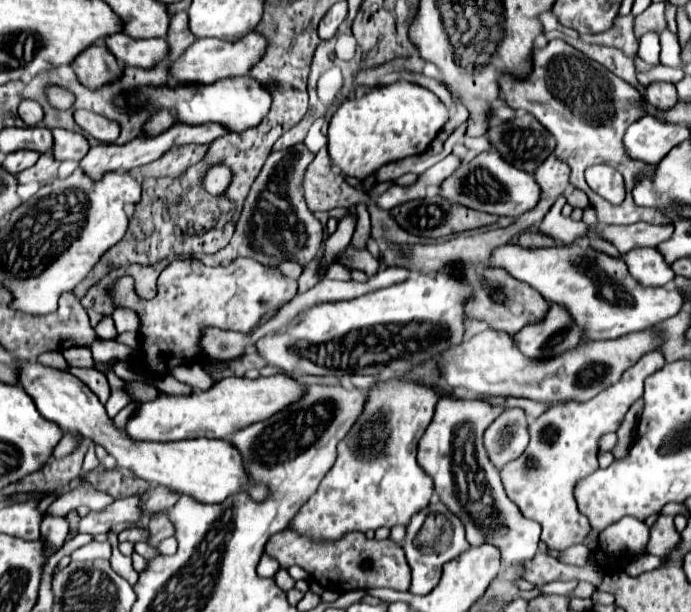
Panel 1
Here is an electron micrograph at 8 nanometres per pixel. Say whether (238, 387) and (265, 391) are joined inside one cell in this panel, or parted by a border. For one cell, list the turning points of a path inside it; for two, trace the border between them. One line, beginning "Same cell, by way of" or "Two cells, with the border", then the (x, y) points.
Same cell, by way of (266, 389)

